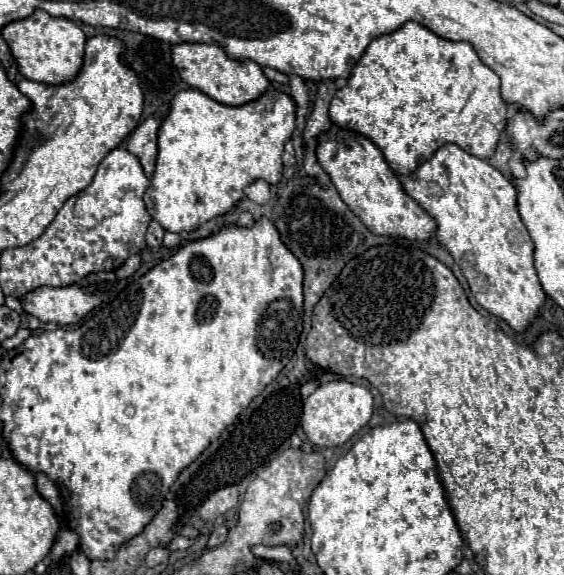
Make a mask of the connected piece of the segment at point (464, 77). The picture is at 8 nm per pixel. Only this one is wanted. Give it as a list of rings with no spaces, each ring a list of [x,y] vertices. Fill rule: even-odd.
[[[407,21],[397,31],[369,43],[347,85],[335,93],[329,115],[339,127],[357,131],[371,139],[383,151],[395,173],[411,175],[447,143],[455,143],[479,159],[489,159],[495,153],[499,137],[507,125],[507,107],[499,85],[501,79],[485,63],[481,63],[471,43],[441,39],[421,23]]]

